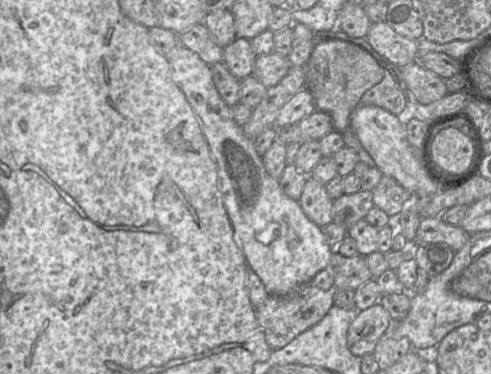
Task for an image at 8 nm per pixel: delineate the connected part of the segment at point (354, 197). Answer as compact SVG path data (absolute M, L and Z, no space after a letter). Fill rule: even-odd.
M361 190L351 195L343 194L333 202L332 221L348 230L364 219L372 207L372 192Z

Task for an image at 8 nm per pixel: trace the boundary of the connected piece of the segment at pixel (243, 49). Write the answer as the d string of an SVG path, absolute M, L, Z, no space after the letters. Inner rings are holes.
M237 37L223 49L223 63L239 80L252 75L256 57L251 41L245 38Z

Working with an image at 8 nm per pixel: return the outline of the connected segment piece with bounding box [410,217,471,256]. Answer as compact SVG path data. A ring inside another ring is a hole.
M439 217L422 218L410 246L412 256L414 246L429 243L444 243L457 252L467 243L470 235L460 225L446 223Z

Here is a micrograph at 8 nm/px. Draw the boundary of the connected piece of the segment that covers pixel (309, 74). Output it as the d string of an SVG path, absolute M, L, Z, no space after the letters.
M329 36L313 46L305 66L306 89L311 93L317 110L331 117L333 129L345 132L350 126L350 116L360 105L365 92L378 84L385 75L384 68L364 48L351 42Z

